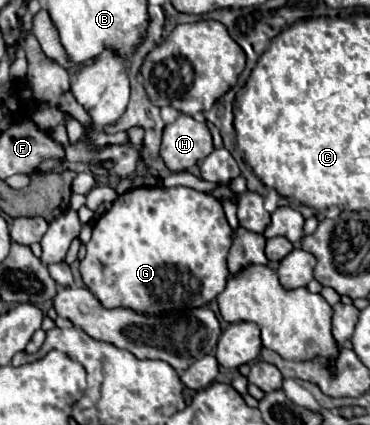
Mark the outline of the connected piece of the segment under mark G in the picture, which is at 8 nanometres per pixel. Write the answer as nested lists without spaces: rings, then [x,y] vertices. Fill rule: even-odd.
[[[186,186],[136,188],[118,196],[112,208],[96,220],[92,240],[86,246],[86,258],[80,262],[80,274],[86,288],[96,294],[104,308],[124,306],[142,314],[166,314],[206,306],[226,288],[230,234],[232,228],[222,204],[204,192]]]

